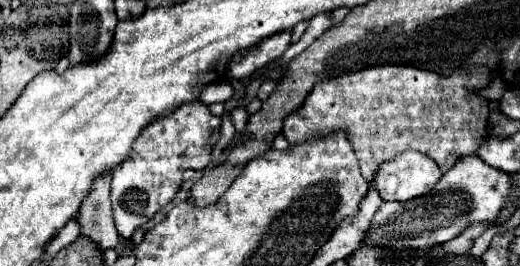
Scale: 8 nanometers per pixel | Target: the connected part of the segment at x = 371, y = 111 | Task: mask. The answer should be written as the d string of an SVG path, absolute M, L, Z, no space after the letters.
M373 66L331 80L323 80L317 82L307 94L307 100L283 120L283 136L289 144L297 144L315 134L329 134L339 128L347 130L359 160L361 174L369 182L373 180L373 174L381 162L393 158L393 154L399 154L403 150L423 152L429 158L433 158L443 172L447 172L459 156L477 154L483 138L489 136L487 100L471 94L473 88L487 86L487 72L489 70L465 74L457 70L457 74L439 76L429 70L417 70L409 66Z

